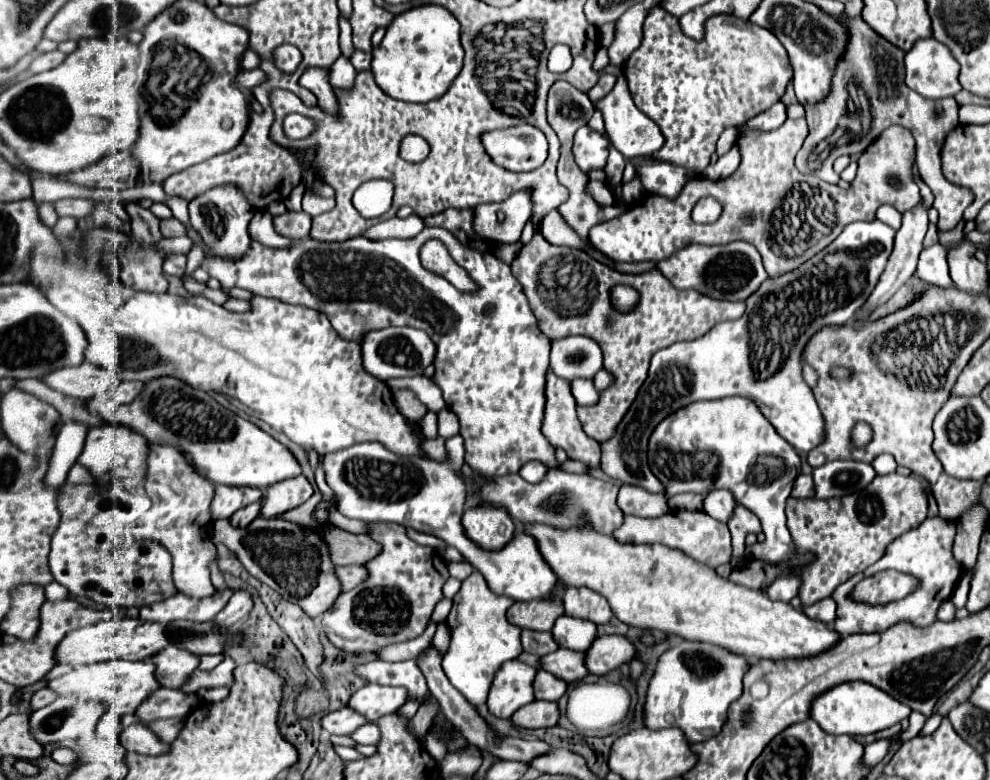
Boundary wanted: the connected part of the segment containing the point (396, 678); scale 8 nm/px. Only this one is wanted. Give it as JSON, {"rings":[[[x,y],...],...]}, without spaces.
{"rings":[[[372,660],[366,664],[354,666],[354,674],[362,678],[364,682],[380,684],[380,686],[402,686],[408,690],[408,700],[416,700],[422,704],[430,700],[430,690],[426,686],[426,680],[422,672],[418,670],[414,660],[406,662],[384,662],[384,660]]]}

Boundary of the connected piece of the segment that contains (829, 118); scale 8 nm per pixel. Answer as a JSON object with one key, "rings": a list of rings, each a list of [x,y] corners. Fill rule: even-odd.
{"rings":[[[860,16],[852,18],[852,22],[856,22],[856,26],[860,26],[860,34],[856,34],[856,38],[852,38],[852,46],[848,46],[848,58],[840,64],[840,70],[836,70],[836,90],[832,92],[832,98],[826,98],[824,102],[820,102],[820,106],[804,106],[810,134],[804,140],[804,146],[796,156],[796,168],[800,168],[802,174],[810,174],[810,176],[816,176],[828,184],[836,184],[840,178],[832,170],[832,162],[838,156],[862,154],[886,128],[890,128],[894,124],[904,126],[912,132],[912,136],[916,140],[915,161],[918,170],[920,170],[920,176],[930,186],[930,190],[934,194],[932,206],[940,214],[938,224],[936,224],[938,232],[948,232],[948,230],[956,228],[956,224],[962,220],[962,212],[974,200],[974,194],[968,188],[948,182],[944,178],[944,172],[942,172],[942,146],[944,146],[946,136],[954,128],[958,128],[958,102],[954,98],[928,100],[928,98],[922,98],[920,94],[908,90],[908,86],[904,84],[904,52],[898,50],[896,46],[892,46],[890,42],[886,42],[876,32],[872,32]]]}

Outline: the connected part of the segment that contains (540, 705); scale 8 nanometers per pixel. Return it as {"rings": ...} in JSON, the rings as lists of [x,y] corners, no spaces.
{"rings":[[[534,700],[528,706],[514,712],[512,722],[518,728],[550,728],[550,726],[556,726],[558,706],[556,706],[556,702]]]}

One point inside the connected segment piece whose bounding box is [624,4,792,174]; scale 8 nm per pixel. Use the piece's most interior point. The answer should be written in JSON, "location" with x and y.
{"location":[741,68]}

